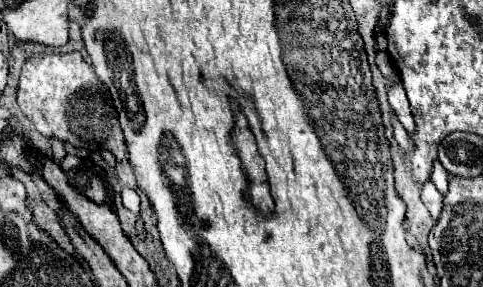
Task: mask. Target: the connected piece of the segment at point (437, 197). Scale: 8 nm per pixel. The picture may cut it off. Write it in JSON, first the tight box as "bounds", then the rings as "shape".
{"bounds":[422,181,444,219],"shape":[[[428,181],[426,185],[422,185],[422,203],[428,207],[428,211],[430,211],[430,215],[434,219],[438,219],[438,215],[442,211],[442,199],[444,199],[444,195],[434,189],[432,181]]]}

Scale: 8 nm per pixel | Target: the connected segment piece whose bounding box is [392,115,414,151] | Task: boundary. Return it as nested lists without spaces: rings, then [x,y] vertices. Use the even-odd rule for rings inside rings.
[[[392,115],[392,129],[394,129],[394,137],[396,137],[398,145],[400,145],[404,151],[412,151],[412,149],[414,149],[414,145],[412,145],[412,141],[408,139],[406,129],[400,125],[400,121],[398,121],[398,117],[396,117],[396,115]]]

